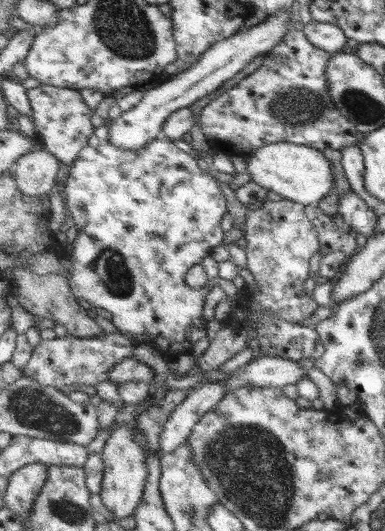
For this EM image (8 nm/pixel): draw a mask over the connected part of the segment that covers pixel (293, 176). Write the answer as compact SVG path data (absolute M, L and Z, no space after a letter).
M289 142L267 144L257 152L245 156L245 160L251 180L263 186L273 198L293 200L297 204L307 206L307 204L317 204L321 198L333 192L335 186L331 162L323 156L321 150L311 148L307 144L289 144Z

